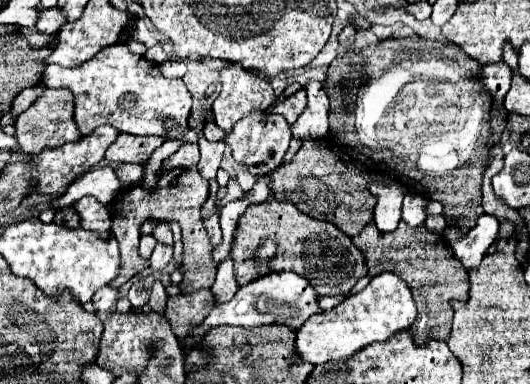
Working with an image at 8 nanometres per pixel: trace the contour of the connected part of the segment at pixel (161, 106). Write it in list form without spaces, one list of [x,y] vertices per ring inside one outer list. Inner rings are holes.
[[[126,44],[106,46],[76,68],[50,64],[44,70],[42,82],[46,86],[68,88],[74,94],[74,122],[80,134],[90,134],[102,124],[110,124],[120,132],[136,136],[154,134],[164,138],[182,138],[188,130],[192,98],[184,82],[164,78],[156,62],[132,54]]]

